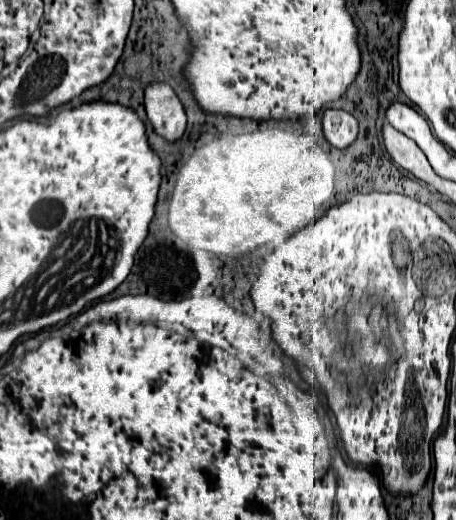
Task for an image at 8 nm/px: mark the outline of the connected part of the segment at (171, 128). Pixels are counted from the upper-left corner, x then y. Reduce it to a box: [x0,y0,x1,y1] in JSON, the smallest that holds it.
[145,82,185,142]

